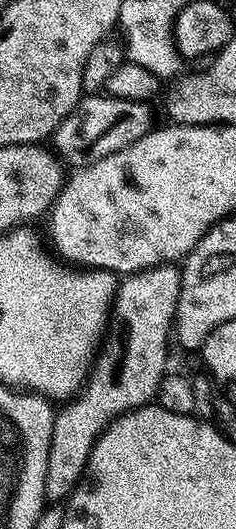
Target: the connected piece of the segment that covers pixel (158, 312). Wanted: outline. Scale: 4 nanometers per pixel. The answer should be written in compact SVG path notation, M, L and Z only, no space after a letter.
M166 264L138 270L120 279L113 309L109 311L107 337L98 349L81 393L58 409L52 424L45 485L53 493L70 493L85 473L97 437L109 423L127 411L148 405L165 378L171 331L175 326L181 271Z

